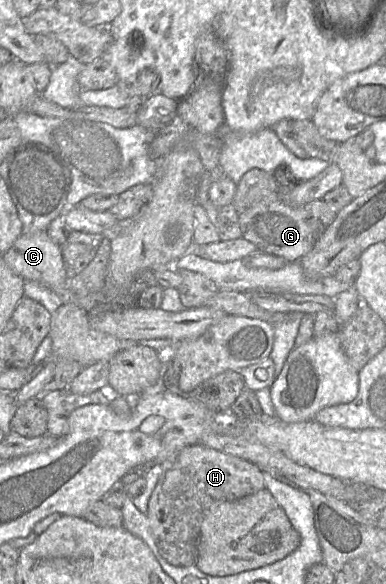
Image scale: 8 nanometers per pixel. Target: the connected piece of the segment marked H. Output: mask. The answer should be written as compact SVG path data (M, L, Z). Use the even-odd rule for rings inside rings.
M201 444L190 445L162 462L162 474L149 498L147 517L154 542L162 558L175 566L195 565L201 523L215 504L235 501L265 489L263 472L251 462Z

